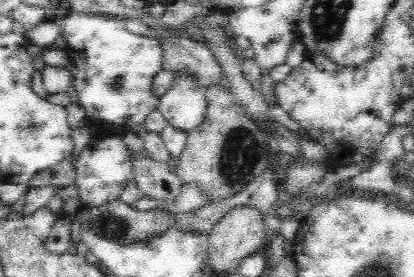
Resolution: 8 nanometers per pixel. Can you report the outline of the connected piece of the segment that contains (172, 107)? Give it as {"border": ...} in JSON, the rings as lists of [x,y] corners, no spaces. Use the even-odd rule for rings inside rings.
{"border":[[[178,71],[179,76],[183,76],[182,80],[174,85],[161,96],[158,111],[163,115],[168,125],[171,125],[178,131],[183,131],[185,135],[191,133],[193,129],[197,129],[199,125],[203,125],[205,117],[207,117],[207,99],[206,91],[199,89],[199,82],[191,78],[191,72]]]}

